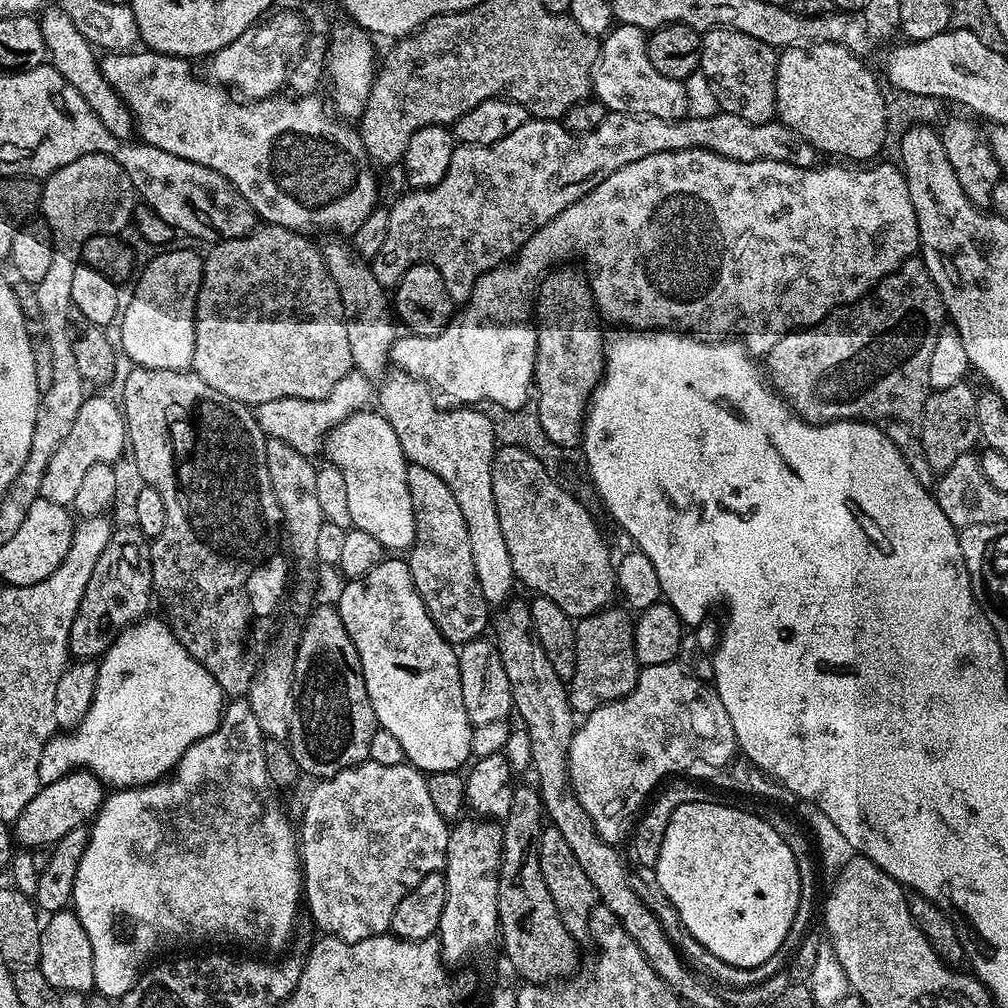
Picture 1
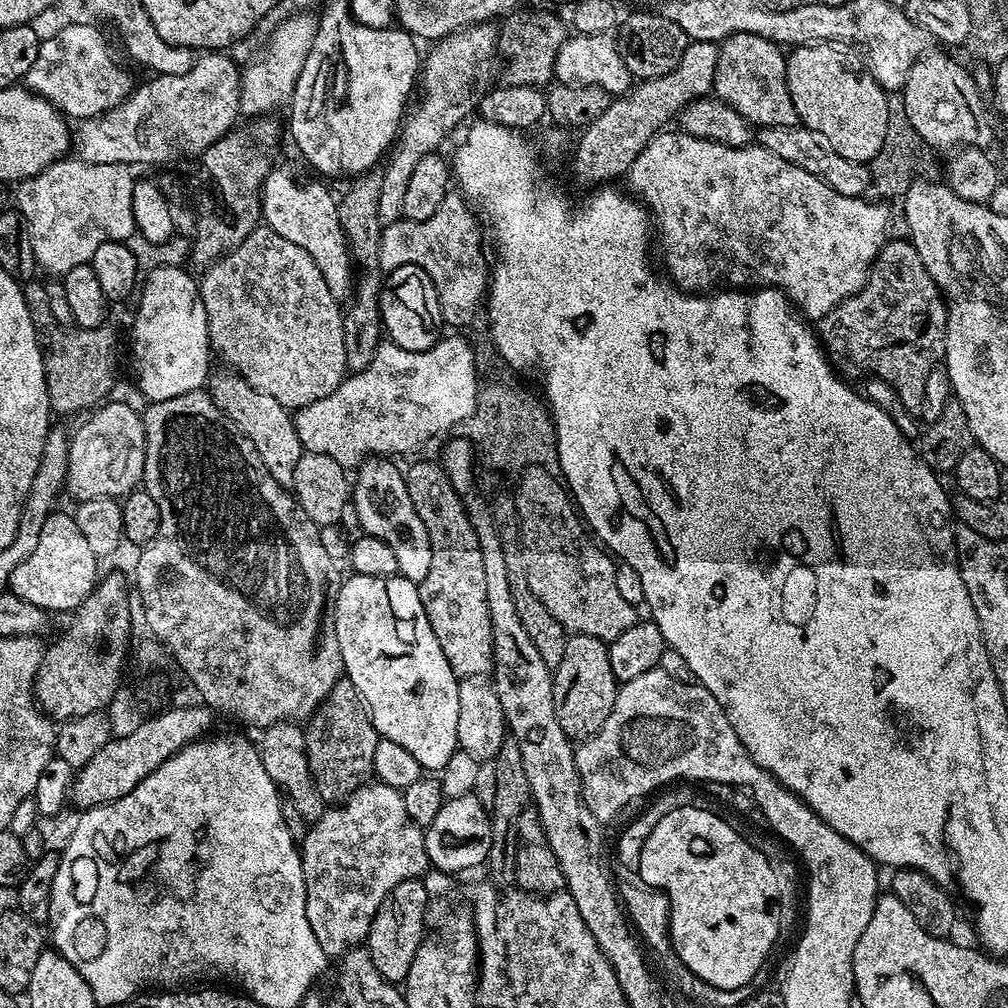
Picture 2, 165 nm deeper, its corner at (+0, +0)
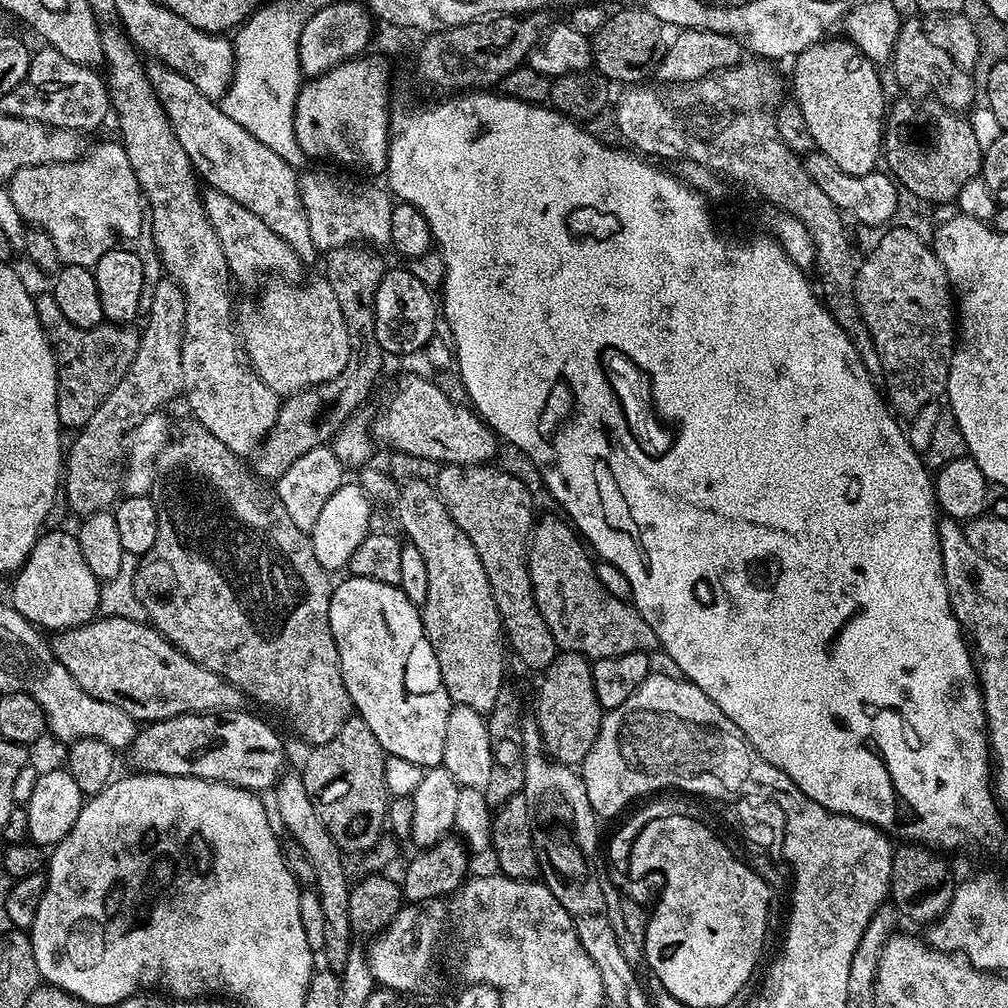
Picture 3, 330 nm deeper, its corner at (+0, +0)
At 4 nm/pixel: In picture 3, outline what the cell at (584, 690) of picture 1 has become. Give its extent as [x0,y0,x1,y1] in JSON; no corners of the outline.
[534,650,605,765]

